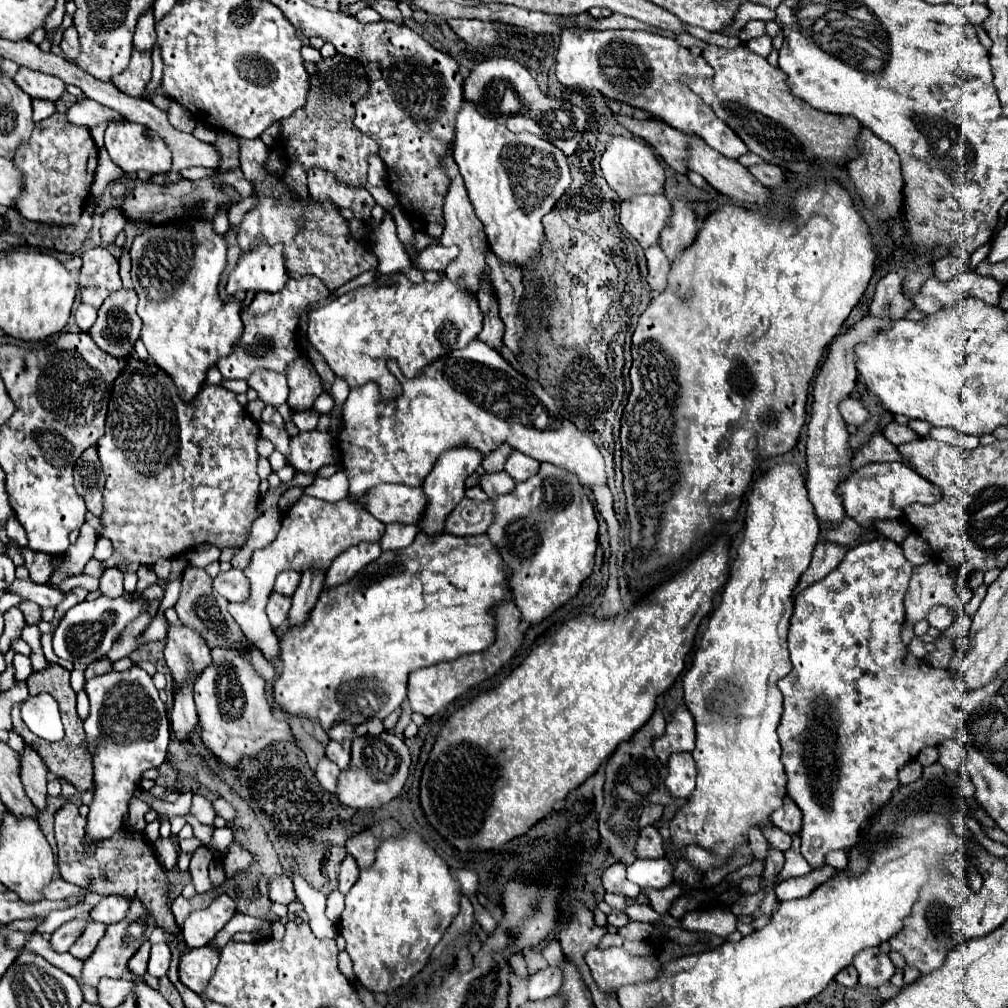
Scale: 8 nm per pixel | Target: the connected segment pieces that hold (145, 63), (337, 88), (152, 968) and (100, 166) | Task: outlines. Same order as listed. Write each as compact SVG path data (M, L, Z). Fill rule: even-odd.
M133 50L127 70L113 78L113 84L127 96L145 98L147 84L151 82L151 52Z
M343 56L323 58L317 76L311 76L311 92L299 112L281 122L281 138L291 162L301 162L305 170L321 166L341 182L363 186L367 180L367 156L377 154L377 144L353 126L353 104L367 94L367 76L361 62Z
M157 944L151 948L151 958L149 958L149 968L147 974L155 976L155 978L163 978L169 970L171 964L171 950L165 944Z
M105 147L101 148L99 150L97 168L95 170L95 182L93 182L93 188L91 188L91 200L89 200L89 204L93 208L97 208L108 183L117 180L122 175L123 171L121 168L114 164L112 160L109 160L109 154L107 154Z

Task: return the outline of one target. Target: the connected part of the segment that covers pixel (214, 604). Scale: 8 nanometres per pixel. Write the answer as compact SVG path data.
M189 566L189 568L183 572L181 596L179 596L177 604L175 604L175 610L177 610L179 618L183 620L183 624L185 624L185 626L191 626L191 630L199 632L199 636L203 636L203 640L207 640L207 646L209 646L209 648L215 648L215 646L221 646L221 648L239 648L239 650L247 656L247 660L251 660L255 672L259 672L259 676L263 676L265 682L275 682L275 680L277 680L275 668L263 658L263 654L261 654L255 646L251 646L251 644L245 640L245 636L243 636L239 624L237 624L237 622L231 618L231 614L227 612L227 604L229 604L229 602L213 590L211 578L209 578L209 574L207 574L205 570Z

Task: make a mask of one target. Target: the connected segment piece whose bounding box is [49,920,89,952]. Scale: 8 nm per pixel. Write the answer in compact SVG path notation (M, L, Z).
M71 920L71 922L61 924L61 926L53 932L53 936L51 936L51 940L49 940L51 948L53 948L55 952L67 952L67 950L71 948L71 944L79 938L79 934L85 930L87 924L89 924L87 920Z

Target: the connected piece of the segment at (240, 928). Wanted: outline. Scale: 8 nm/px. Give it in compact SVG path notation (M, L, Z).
M235 914L231 922L223 928L223 932L219 932L219 936L215 936L215 940L211 942L211 946L217 948L217 950L221 950L225 946L225 942L231 940L231 936L235 932L253 932L253 930L261 928L265 922L272 924L270 921L264 921L245 914Z

